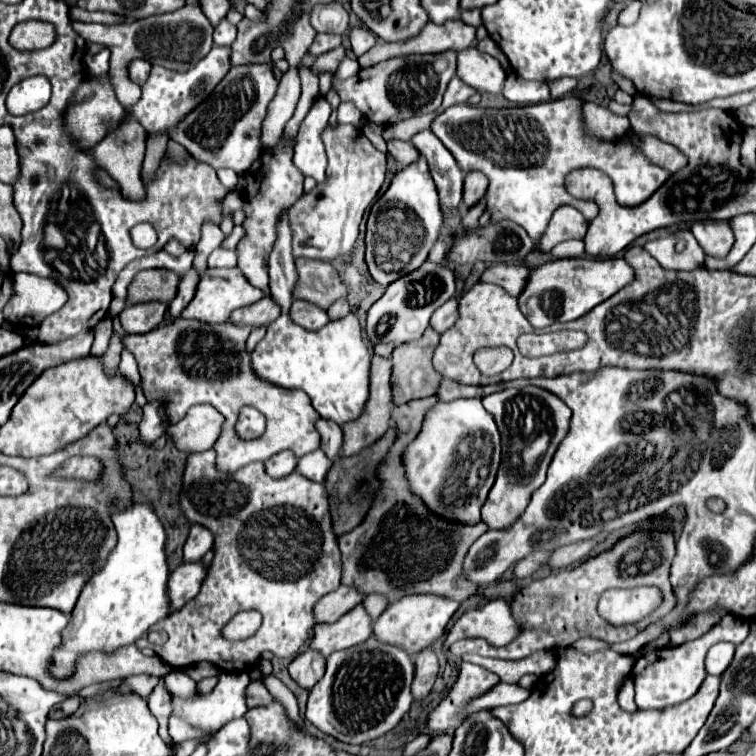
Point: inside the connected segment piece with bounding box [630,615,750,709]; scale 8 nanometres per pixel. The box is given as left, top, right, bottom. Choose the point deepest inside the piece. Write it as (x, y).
(662, 677)

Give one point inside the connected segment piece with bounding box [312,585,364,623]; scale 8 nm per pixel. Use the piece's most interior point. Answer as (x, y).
(331, 607)

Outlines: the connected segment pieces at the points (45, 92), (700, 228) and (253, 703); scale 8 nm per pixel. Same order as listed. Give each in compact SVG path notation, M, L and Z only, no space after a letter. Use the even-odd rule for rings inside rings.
M42 75L28 77L28 79L24 79L22 83L18 83L16 87L10 89L8 99L6 99L6 107L12 115L34 113L34 111L48 105L50 95L52 93L50 93L48 79L44 79Z
M696 221L690 228L692 235L698 239L700 247L717 258L724 258L728 254L728 249L734 243L734 235L728 221Z
M250 681L246 687L246 705L248 707L258 707L258 705L268 705L272 701L272 695L260 681Z

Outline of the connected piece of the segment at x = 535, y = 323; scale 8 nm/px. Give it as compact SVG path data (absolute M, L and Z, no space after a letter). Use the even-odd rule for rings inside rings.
M622 257L556 259L530 269L528 281L518 295L518 307L534 329L544 329L552 323L566 323L582 317L584 313L612 297L616 291L620 291L624 285L628 285L632 279L634 271Z

